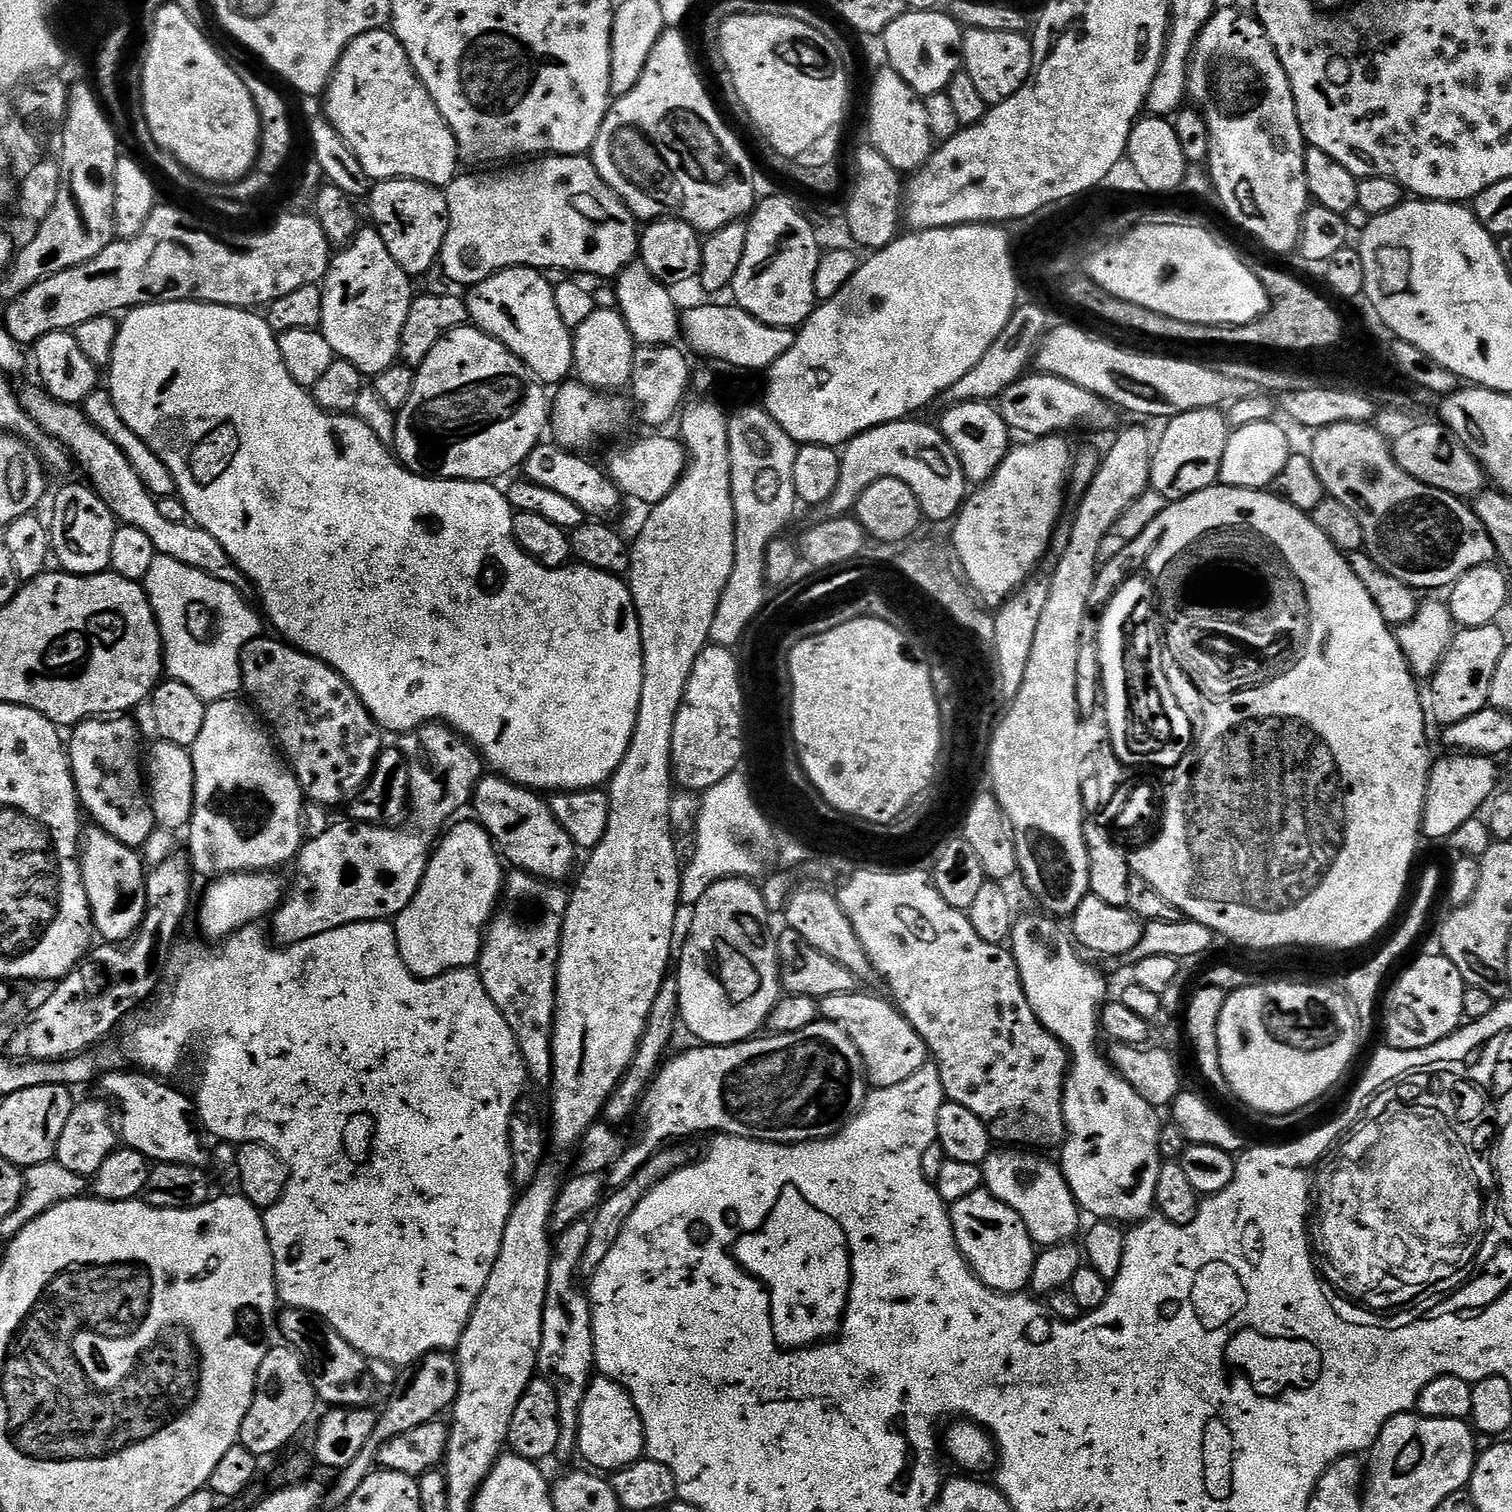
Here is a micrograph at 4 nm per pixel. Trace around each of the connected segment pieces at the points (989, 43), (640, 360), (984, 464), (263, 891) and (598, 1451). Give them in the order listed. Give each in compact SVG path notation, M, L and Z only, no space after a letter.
M969 28L963 33L963 71L970 74L982 98L986 98L990 106L1009 100L1016 91L1023 88L1024 83L1032 75L1033 67L1032 42L1027 35L977 28Z
M642 344L637 347L634 354L634 370L630 385L630 393L632 392L633 396L631 399L633 401L636 399L640 403L640 420L652 427L649 429L663 429L660 427L670 423L672 419L673 423L685 403L684 395L690 392L694 368L688 365L688 360L684 357L685 349L681 348L671 344Z
M982 400L953 404L947 411L948 413L938 421L940 431L958 454L958 462L962 462L962 470L969 485L985 484L994 474L994 470L998 470L998 466L1008 453L1010 447L1008 424L1002 418L999 407Z
M275 871L267 872L232 872L229 876L217 876L211 881L212 884L204 892L204 897L200 900L200 928L209 936L212 942L220 942L237 932L239 928L244 928L247 924L254 924L264 919L281 903L286 892L286 884L279 880Z
M596 1378L588 1385L580 1415L578 1452L593 1464L593 1469L604 1474L619 1472L645 1455L644 1423L630 1394L621 1384L607 1378Z

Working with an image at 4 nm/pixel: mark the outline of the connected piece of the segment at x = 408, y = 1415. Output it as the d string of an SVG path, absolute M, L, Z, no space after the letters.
M447 1351L431 1352L423 1356L421 1360L417 1360L409 1372L412 1373L405 1378L404 1384L398 1385L396 1393L389 1398L384 1413L382 1411L379 1413L374 1434L370 1434L370 1442L366 1442L362 1454L358 1454L358 1458L354 1458L350 1466L339 1469L337 1476L340 1477L337 1478L336 1485L333 1488L329 1487L326 1492L327 1507L343 1509L347 1505L354 1490L358 1490L358 1486L362 1486L369 1472L373 1471L376 1464L376 1452L386 1440L398 1434L406 1434L406 1430L414 1430L414 1426L437 1419L456 1403L456 1395L460 1389L460 1369L455 1355Z

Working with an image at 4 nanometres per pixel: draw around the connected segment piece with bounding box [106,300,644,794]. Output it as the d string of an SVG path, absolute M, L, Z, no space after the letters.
M179 300L169 304L143 304L141 308L131 309L123 319L119 321L120 329L118 330L118 338L114 342L112 363L106 369L106 387L112 393L114 406L118 406L118 414L122 414L122 422L126 422L126 426L130 426L130 430L134 430L134 434L138 434L138 438L142 438L142 442L146 442L146 446L150 446L150 450L154 450L154 454L158 454L158 458L162 458L162 462L166 462L166 470L170 470L170 474L174 474L176 491L186 506L191 523L197 528L205 528L210 534L214 534L214 538L218 538L218 542L222 542L226 554L230 554L232 561L239 566L240 573L254 586L255 595L260 595L260 600L264 603L265 613L263 612L263 615L266 620L266 615L268 615L269 622L281 632L277 633L287 643L300 649L307 656L313 656L326 662L335 672L342 674L342 678L346 678L346 682L350 682L350 686L358 694L358 698L362 698L366 710L381 729L388 731L389 728L393 734L399 734L421 728L423 724L433 722L447 724L448 727L459 732L480 753L485 765L495 775L503 776L510 782L521 784L523 788L531 788L541 794L547 793L547 788L552 794L584 792L588 788L599 789L611 781L622 758L626 758L626 750L630 746L630 738L634 734L634 726L638 718L638 702L642 702L642 670L644 669L640 619L632 601L632 592L619 575L603 572L597 568L588 568L579 562L562 568L542 566L537 560L527 556L518 546L512 533L513 513L506 510L505 493L501 489L499 492L495 483L483 480L437 480L431 476L420 476L416 472L410 472L393 455L389 445L380 441L366 422L360 420L355 414L337 414L318 407L311 391L298 382L294 382L294 378L290 378L290 370L286 370L286 362L282 362L282 350L278 350L277 333L272 331L272 327L263 315L246 308L227 308L217 304L202 304L198 300Z

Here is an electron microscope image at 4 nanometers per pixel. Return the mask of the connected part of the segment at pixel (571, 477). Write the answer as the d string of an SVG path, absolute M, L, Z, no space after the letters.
M541 442L536 449L525 458L522 465L523 479L534 482L538 486L546 486L558 494L570 498L578 510L582 510L588 518L612 518L620 508L622 494L615 482L603 471L600 472L588 461L584 454L569 452L555 442Z

